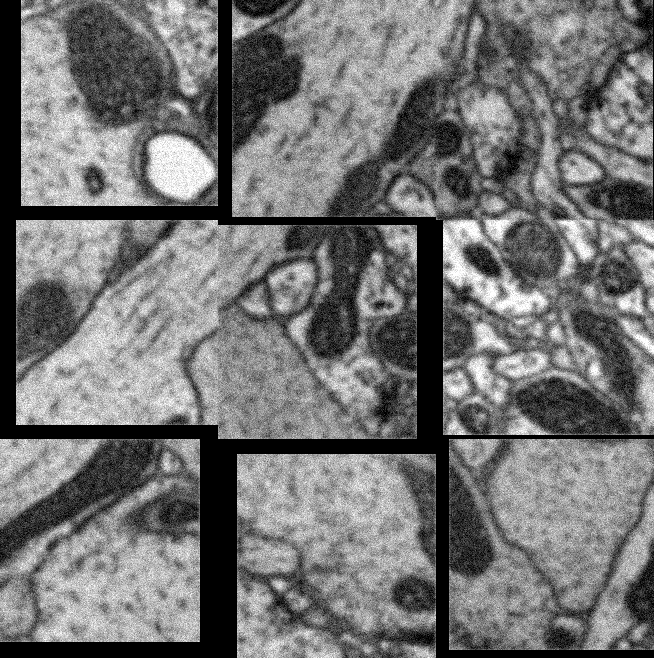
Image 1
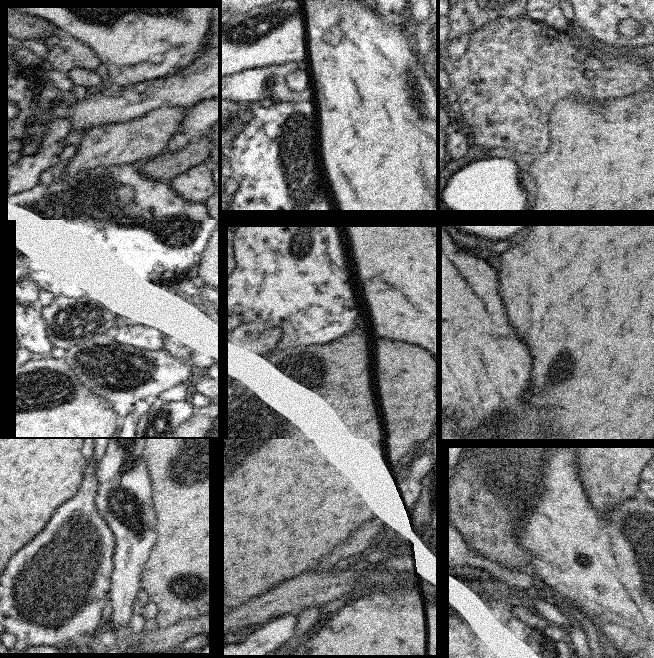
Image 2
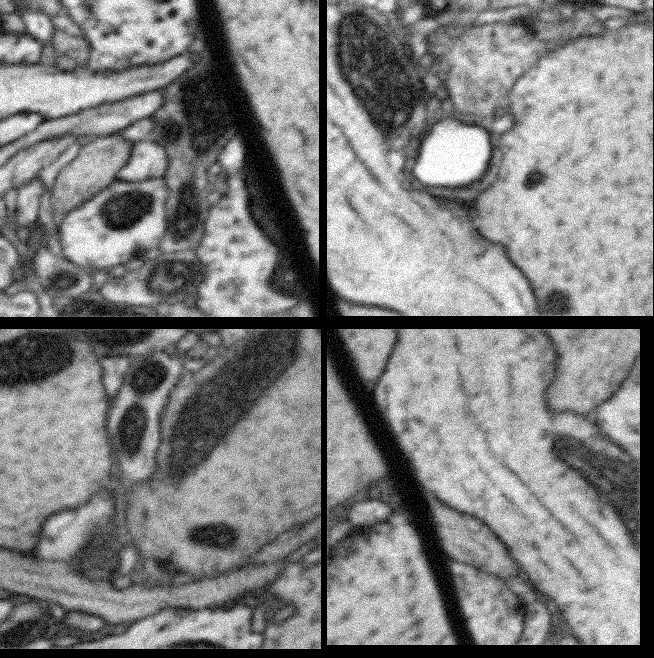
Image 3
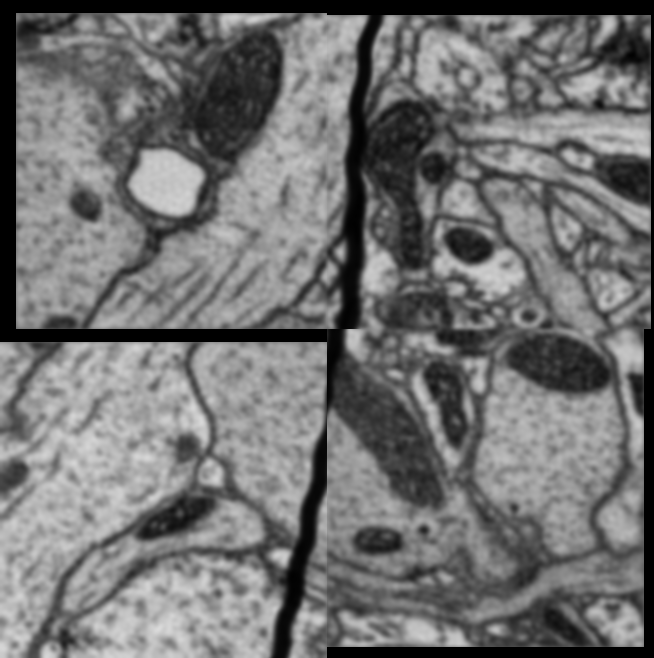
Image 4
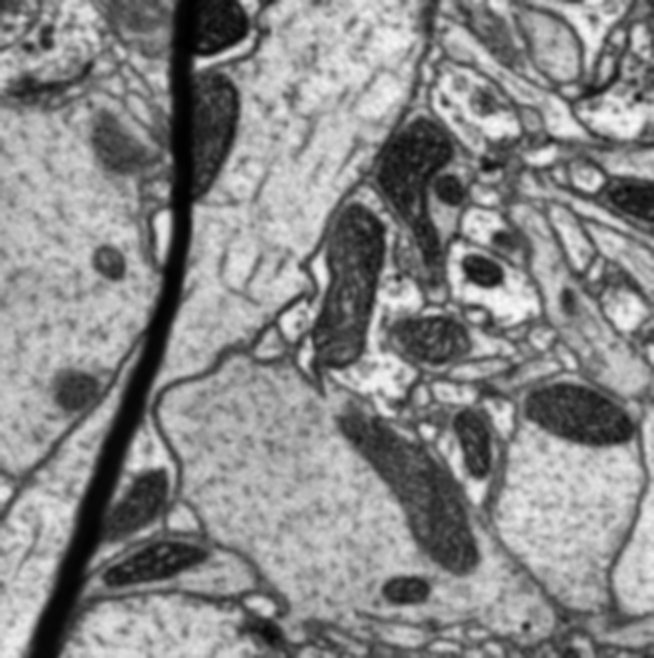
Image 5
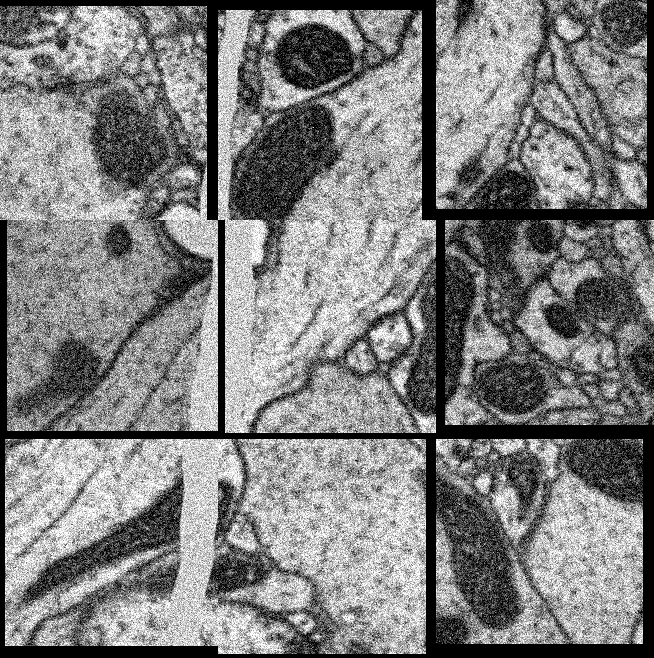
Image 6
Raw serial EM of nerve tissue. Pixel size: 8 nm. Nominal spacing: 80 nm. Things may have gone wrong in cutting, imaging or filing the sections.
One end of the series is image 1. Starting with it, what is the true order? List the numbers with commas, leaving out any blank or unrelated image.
1, 6, 5, 4, 3, 2

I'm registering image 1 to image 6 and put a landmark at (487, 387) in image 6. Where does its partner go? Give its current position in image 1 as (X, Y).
(387, 344)

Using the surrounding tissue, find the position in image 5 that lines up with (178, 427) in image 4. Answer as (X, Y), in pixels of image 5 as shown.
(142, 472)

